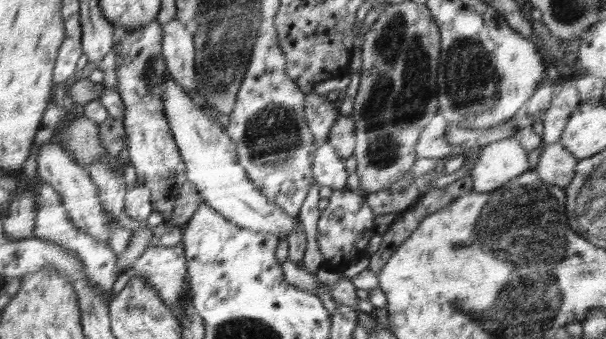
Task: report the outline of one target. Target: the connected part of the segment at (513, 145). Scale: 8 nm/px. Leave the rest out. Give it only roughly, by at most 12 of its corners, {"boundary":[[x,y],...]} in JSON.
{"boundary":[[504,138],[473,157],[473,190],[496,190],[531,170],[527,151]]}

